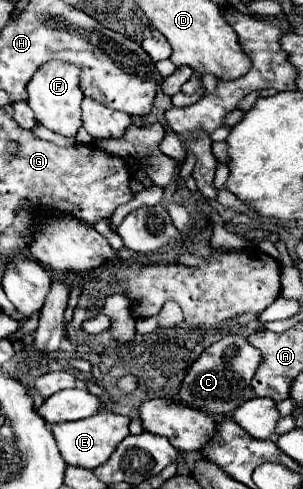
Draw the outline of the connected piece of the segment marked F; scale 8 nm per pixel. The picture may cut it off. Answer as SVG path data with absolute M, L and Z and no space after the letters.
M47 61L41 65L27 83L27 103L35 111L35 119L47 129L61 135L75 135L81 127L81 101L79 89L79 65L67 65L67 61Z

